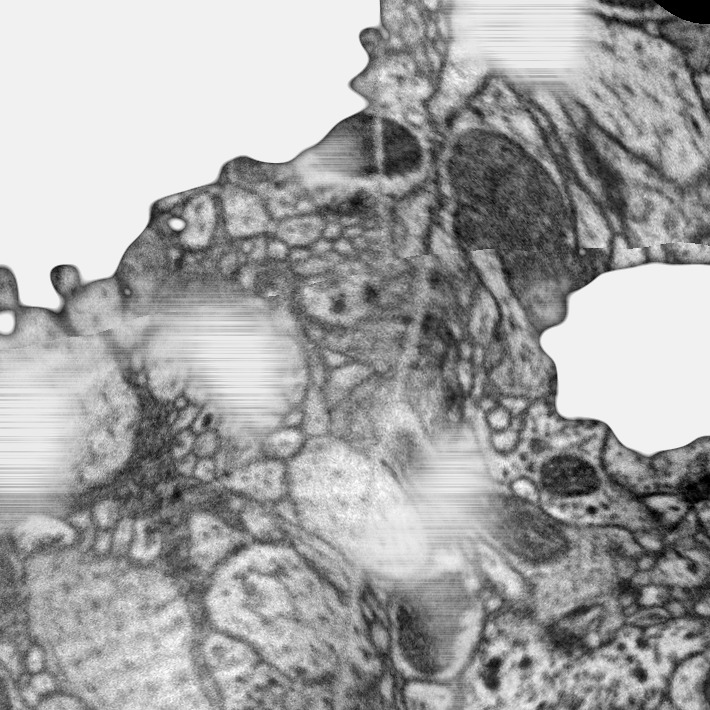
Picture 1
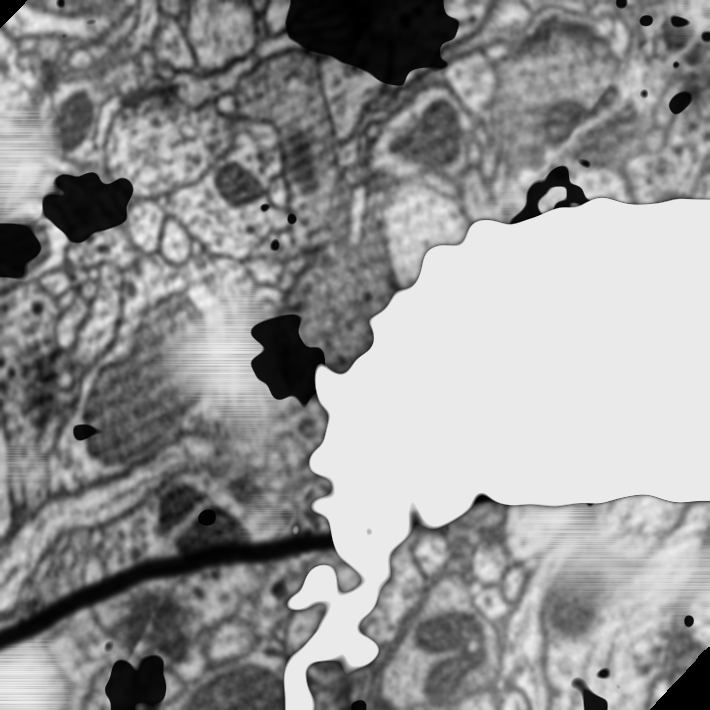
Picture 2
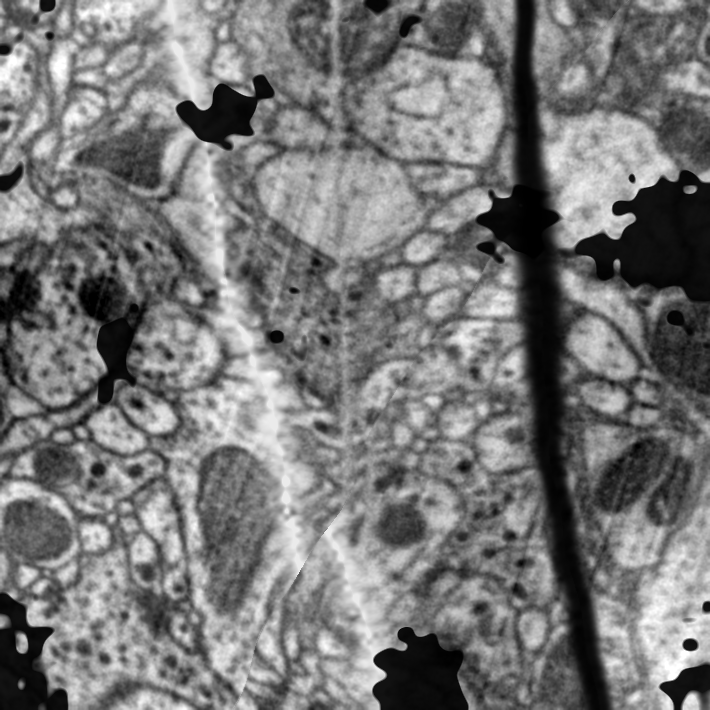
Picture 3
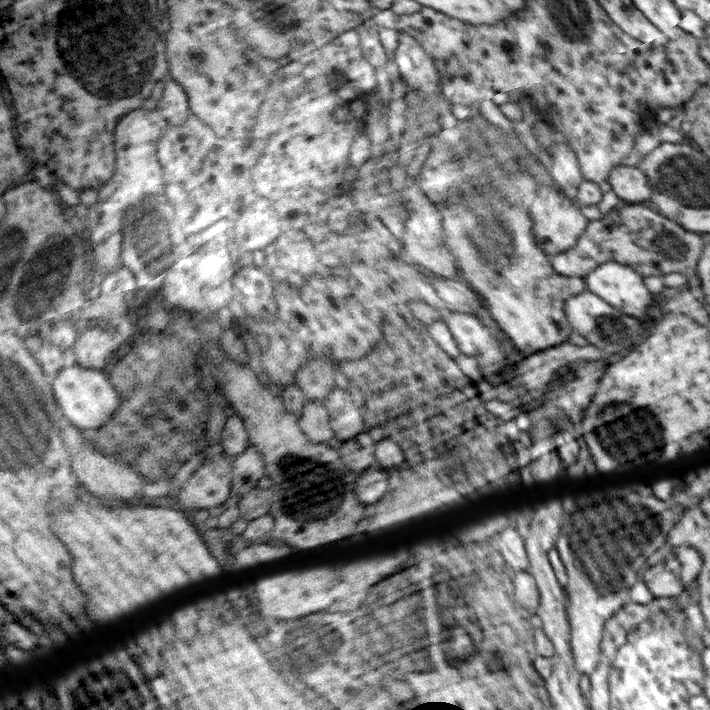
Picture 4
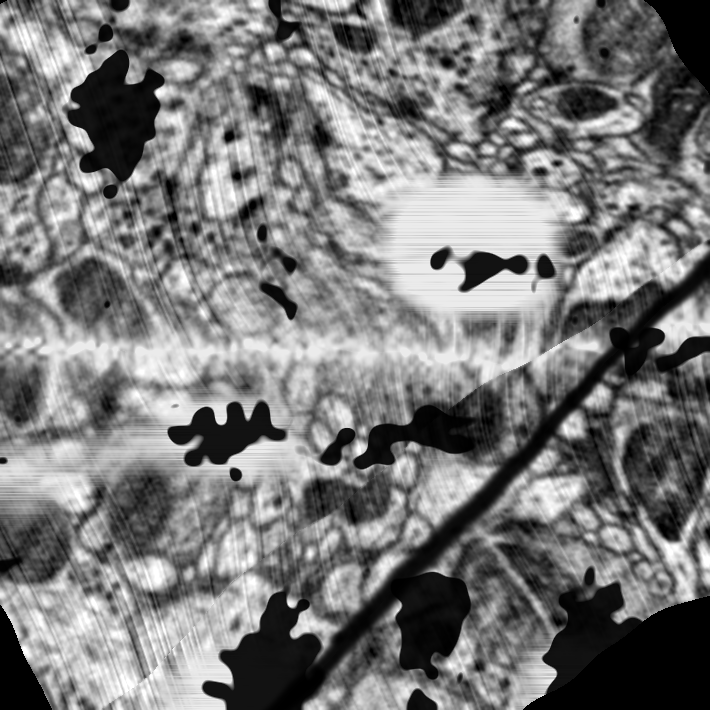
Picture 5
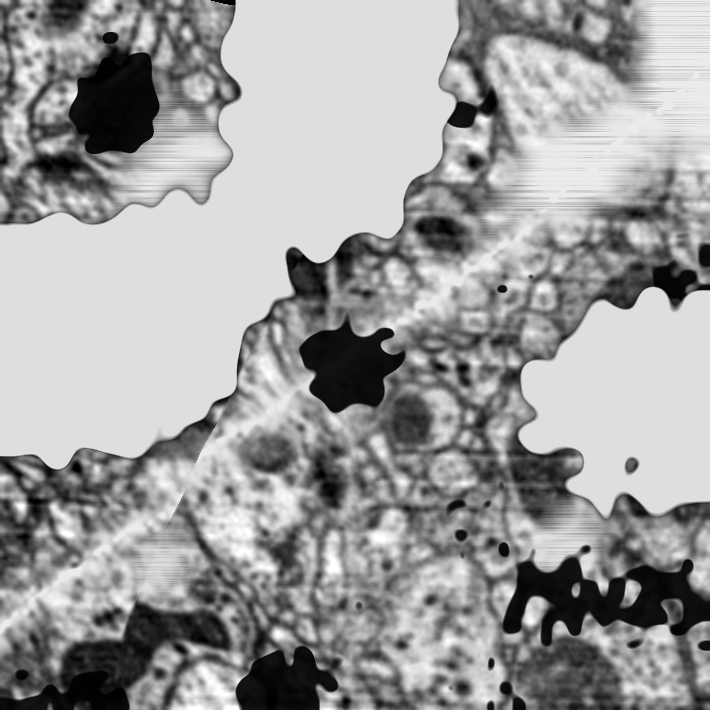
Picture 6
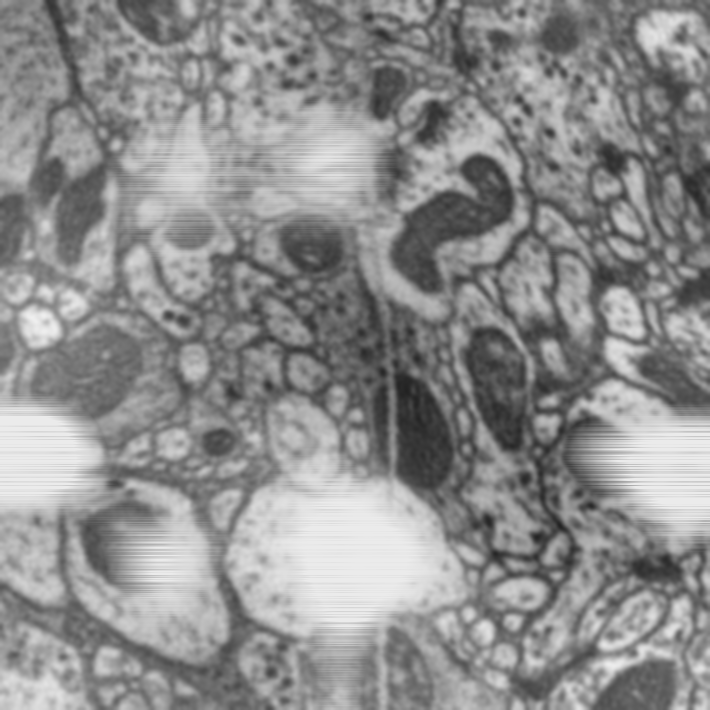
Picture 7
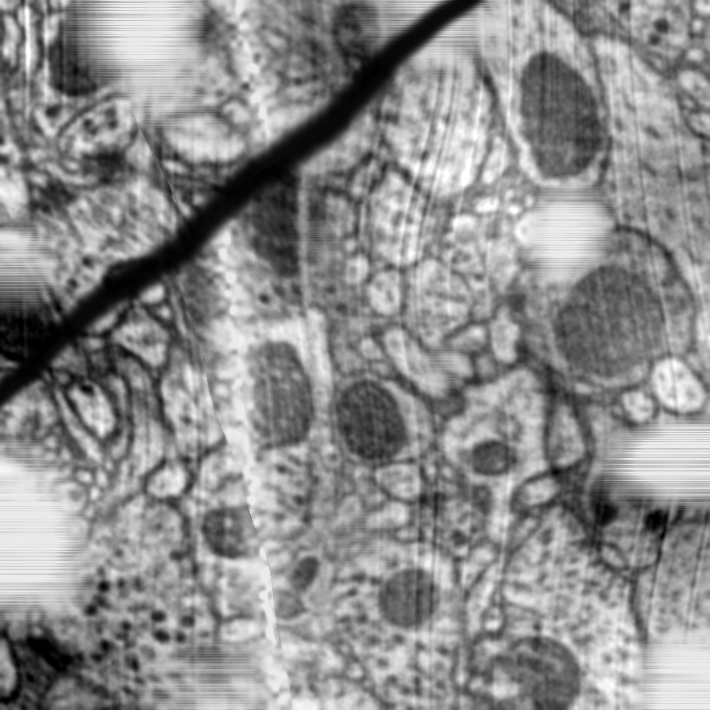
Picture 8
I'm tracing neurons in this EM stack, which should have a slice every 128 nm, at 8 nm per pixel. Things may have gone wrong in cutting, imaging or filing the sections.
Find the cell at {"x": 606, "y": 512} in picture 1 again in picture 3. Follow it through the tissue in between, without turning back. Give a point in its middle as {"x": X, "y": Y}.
{"x": 173, "y": 351}

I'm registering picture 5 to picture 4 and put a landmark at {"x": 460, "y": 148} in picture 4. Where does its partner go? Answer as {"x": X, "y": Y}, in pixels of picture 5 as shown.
{"x": 355, "y": 151}

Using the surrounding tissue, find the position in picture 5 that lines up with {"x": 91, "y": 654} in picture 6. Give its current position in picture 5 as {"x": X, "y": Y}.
{"x": 433, "y": 19}

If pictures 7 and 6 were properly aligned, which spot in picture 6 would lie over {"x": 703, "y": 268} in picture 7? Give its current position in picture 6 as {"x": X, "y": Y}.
{"x": 4, "y": 479}

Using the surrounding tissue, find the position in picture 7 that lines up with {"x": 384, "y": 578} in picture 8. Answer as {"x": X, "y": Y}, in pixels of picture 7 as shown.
{"x": 296, "y": 113}

